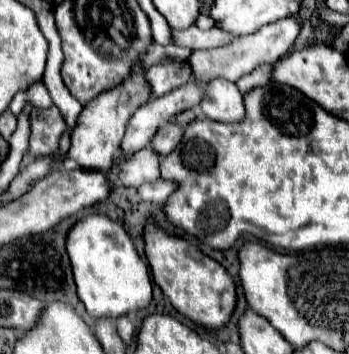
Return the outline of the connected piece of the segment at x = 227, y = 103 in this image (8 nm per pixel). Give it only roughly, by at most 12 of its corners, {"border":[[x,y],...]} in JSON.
{"border":[[227,79],[205,85],[201,113],[219,123],[245,115],[243,95]]}

